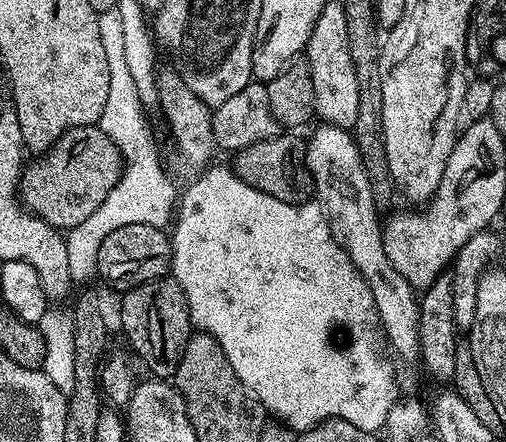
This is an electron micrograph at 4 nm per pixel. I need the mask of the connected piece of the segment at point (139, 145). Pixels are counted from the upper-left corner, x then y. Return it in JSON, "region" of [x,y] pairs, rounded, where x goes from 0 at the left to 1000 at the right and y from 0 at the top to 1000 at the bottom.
{"region":[[[215,133],[217,208],[209,219],[209,240],[192,274],[198,294],[227,324],[239,348],[243,382],[233,414],[219,425],[217,439],[202,455],[192,477],[166,495],[154,514],[132,525],[130,572],[138,586],[138,622],[144,638],[174,636],[192,624],[194,566],[204,541],[223,523],[249,511],[312,511],[326,516],[340,495],[352,432],[328,400],[318,378],[292,367],[292,342],[308,333],[304,301],[285,260],[285,233],[271,210],[267,183],[257,170],[249,138]]]}

